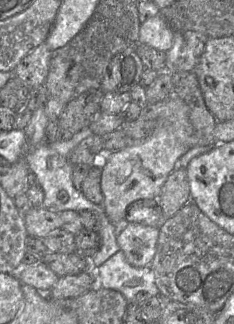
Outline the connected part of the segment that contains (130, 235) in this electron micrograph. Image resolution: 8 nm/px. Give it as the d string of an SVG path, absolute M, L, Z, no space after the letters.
M128 222L117 234L117 243L127 261L136 268L151 267L157 250L159 229L140 223Z

